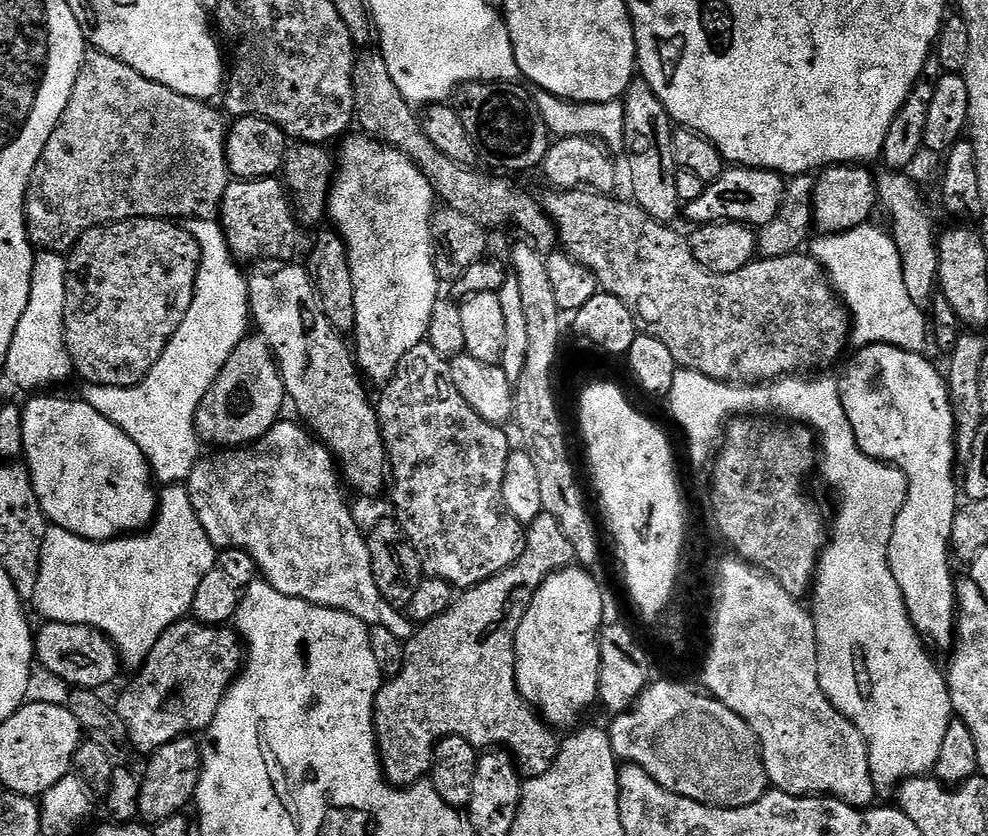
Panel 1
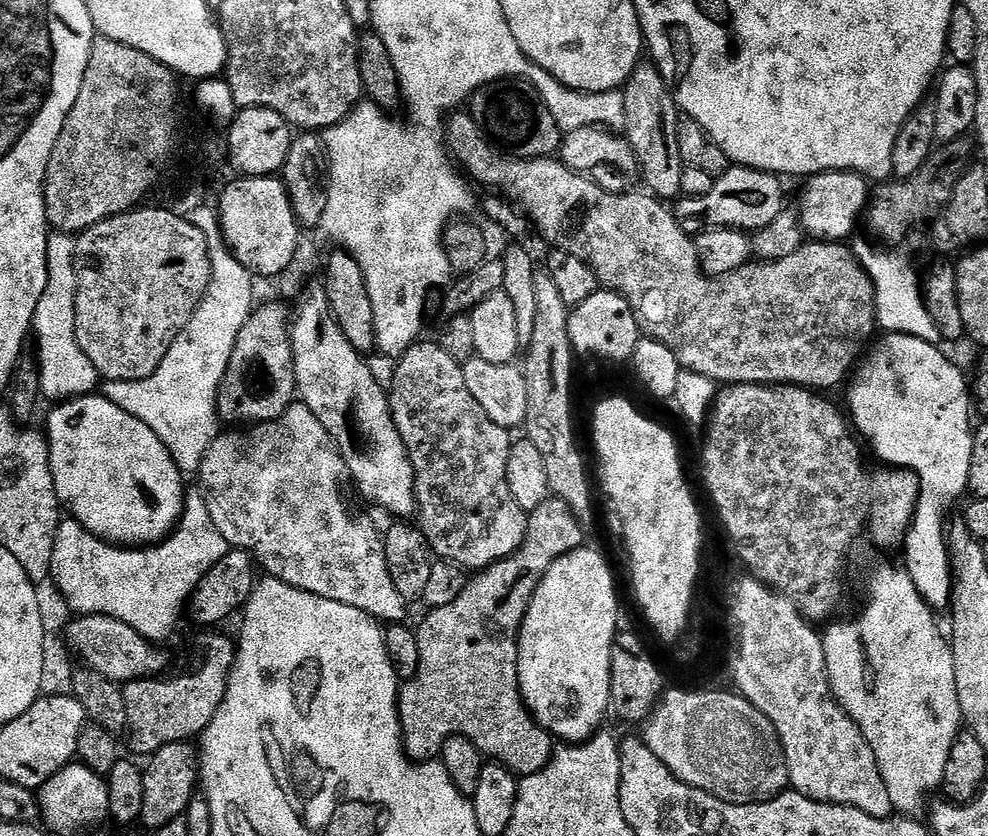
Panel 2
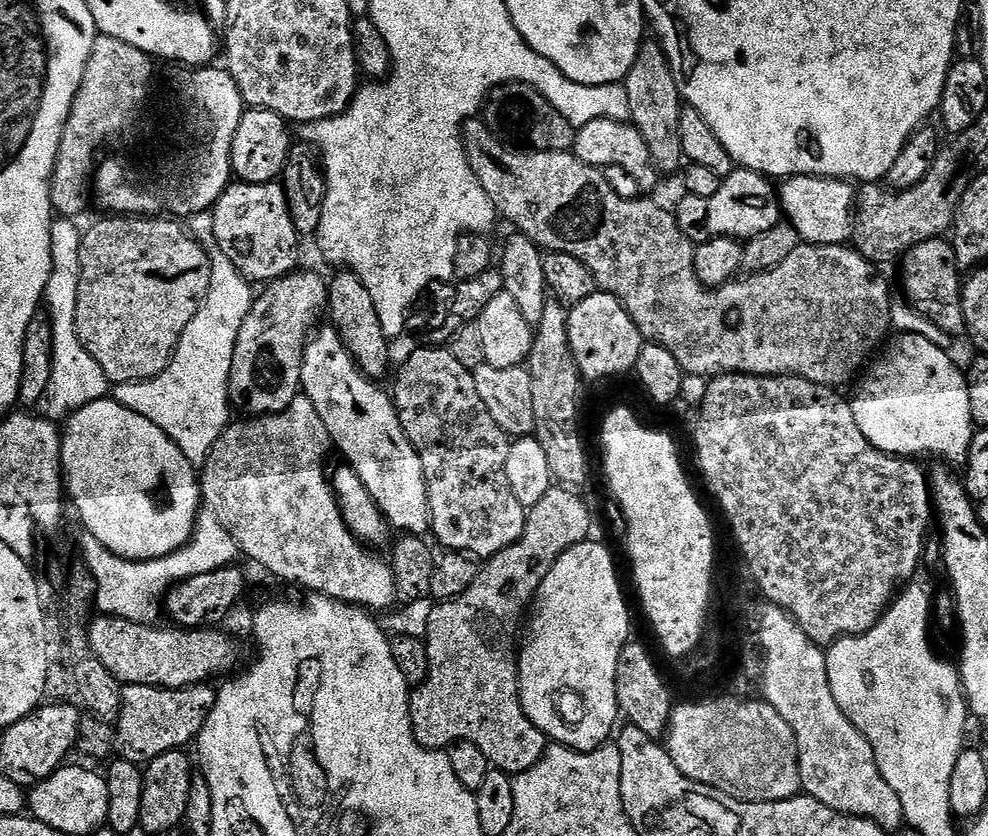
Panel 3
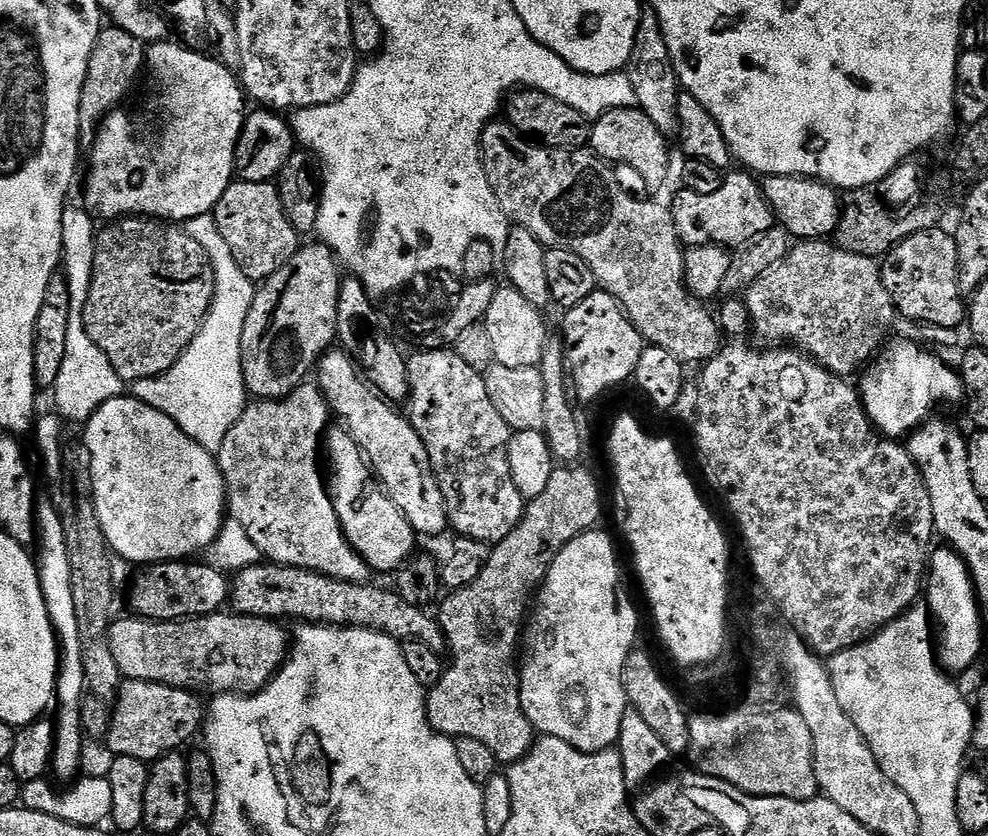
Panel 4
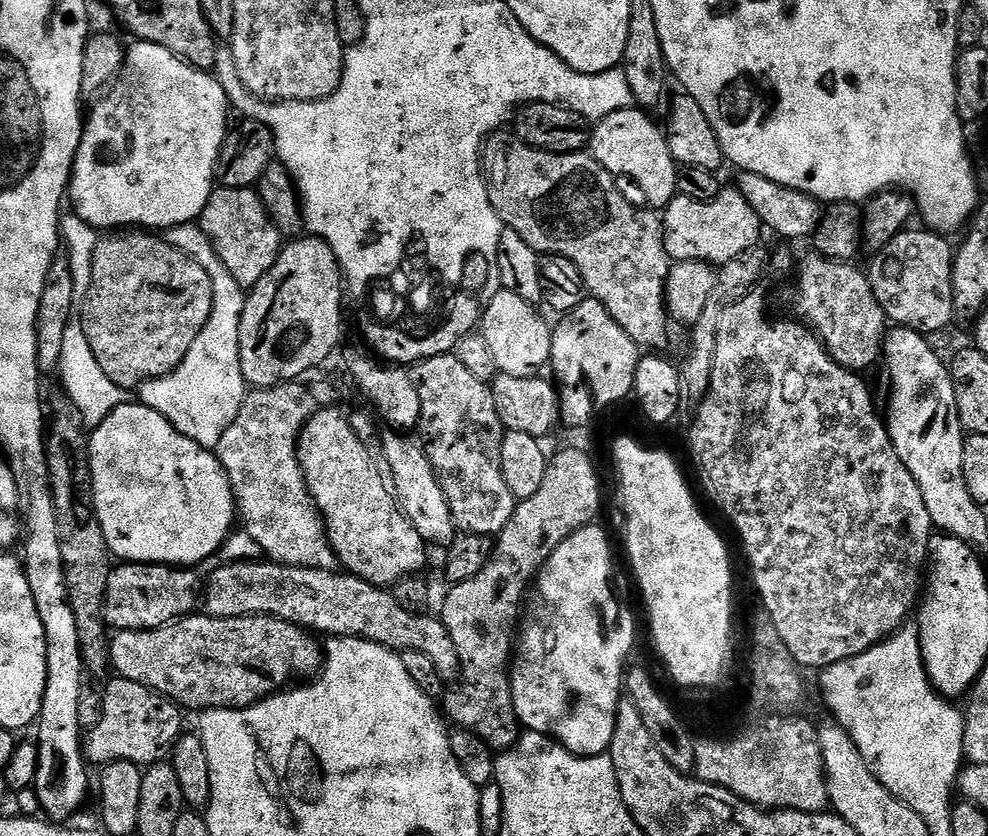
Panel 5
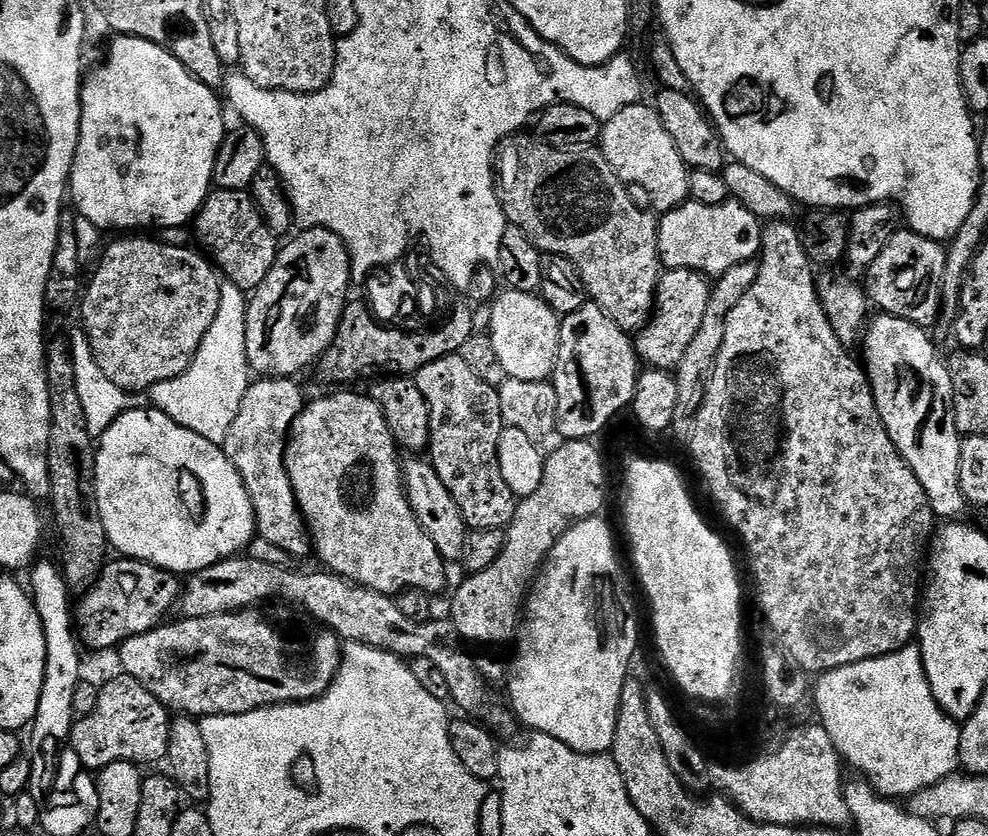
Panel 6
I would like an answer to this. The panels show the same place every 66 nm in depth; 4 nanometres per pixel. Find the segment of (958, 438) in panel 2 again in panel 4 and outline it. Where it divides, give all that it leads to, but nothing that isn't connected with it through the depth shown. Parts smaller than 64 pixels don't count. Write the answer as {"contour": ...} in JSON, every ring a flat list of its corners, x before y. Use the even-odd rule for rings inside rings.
{"contour":[[896,340,886,348,875,357,874,362,863,369,858,391,865,413,872,424,885,437,904,438,933,415,932,407,935,404,942,403,955,392,957,395,958,376,934,353,927,352,932,350,927,347,919,348,912,340]]}

